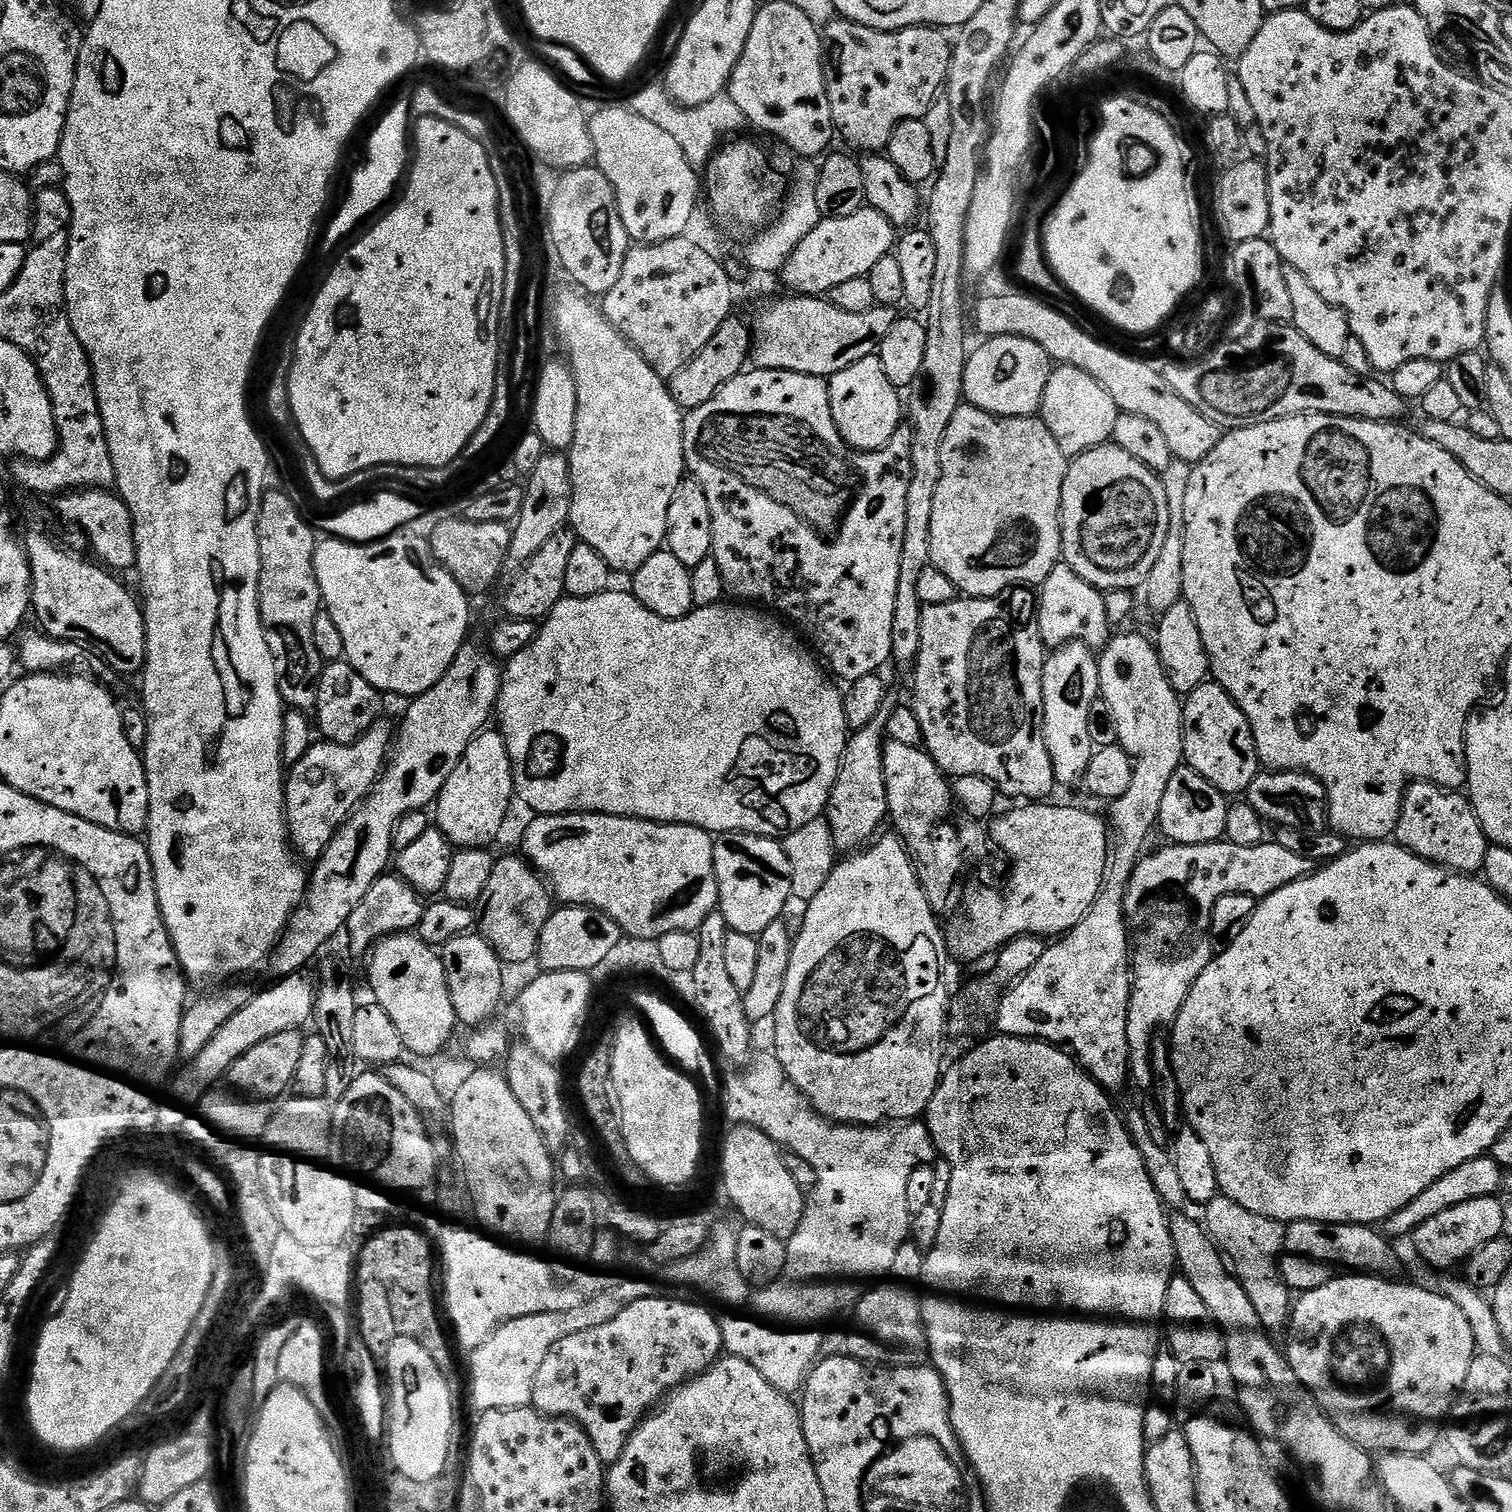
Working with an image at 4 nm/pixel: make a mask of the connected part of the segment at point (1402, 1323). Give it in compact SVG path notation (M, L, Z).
M1340 1274L1326 1286L1318 1286L1318 1290L1303 1293L1291 1305L1291 1319L1286 1327L1288 1348L1286 1355L1288 1364L1298 1374L1302 1386L1316 1400L1320 1411L1336 1425L1336 1428L1346 1438L1350 1438L1358 1447L1372 1454L1387 1454L1389 1452L1405 1452L1411 1456L1431 1453L1436 1444L1436 1428L1432 1423L1449 1415L1452 1405L1456 1403L1460 1389L1466 1382L1466 1374L1470 1374L1470 1362L1478 1355L1478 1349L1466 1315L1450 1300L1432 1291L1431 1287L1419 1288L1416 1284L1399 1284L1396 1278L1385 1278L1380 1274Z

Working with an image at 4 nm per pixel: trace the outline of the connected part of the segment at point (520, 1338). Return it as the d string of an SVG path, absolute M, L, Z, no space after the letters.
M628 1278L615 1290L604 1288L589 1304L578 1306L578 1310L530 1314L526 1318L514 1318L497 1328L485 1344L471 1353L472 1404L476 1407L475 1411L482 1413L495 1408L529 1407L534 1378L538 1378L538 1370L546 1354L550 1354L550 1346L554 1346L554 1342L562 1342L562 1338L570 1338L570 1334L582 1334L582 1330L594 1330L594 1326L603 1326L618 1318L626 1306L634 1306L634 1302L653 1295L653 1292L650 1281Z

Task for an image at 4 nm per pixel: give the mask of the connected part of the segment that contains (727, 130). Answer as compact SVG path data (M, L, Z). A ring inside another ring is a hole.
M663 83L648 84L636 97L630 101L633 112L638 113L646 122L654 122L654 126L662 126L678 146L682 146L682 154L690 162L690 166L697 170L704 170L711 165L712 157L725 143L731 132L736 132L740 127L745 127L746 121L742 110L738 110L738 102L727 94L718 98L710 98L710 102L702 102L702 106L685 108L683 104L676 103L668 95L667 87Z

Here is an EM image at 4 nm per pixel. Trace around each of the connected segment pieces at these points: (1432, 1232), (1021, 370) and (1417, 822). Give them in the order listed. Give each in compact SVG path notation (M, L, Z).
M1496 1196L1474 1198L1458 1206L1450 1206L1450 1210L1442 1210L1442 1214L1434 1214L1434 1218L1422 1222L1422 1226L1418 1226L1410 1237L1411 1243L1416 1243L1417 1254L1434 1270L1452 1270L1455 1264L1463 1265L1478 1246L1502 1235L1504 1204L1498 1201Z
M994 336L971 349L964 371L964 400L995 416L1036 416L1054 361L1038 342L1017 336Z
M1413 782L1408 785L1400 807L1394 840L1424 860L1465 874L1476 874L1483 869L1490 847L1488 835L1482 830L1467 795L1463 791L1441 788L1439 784L1431 782Z

